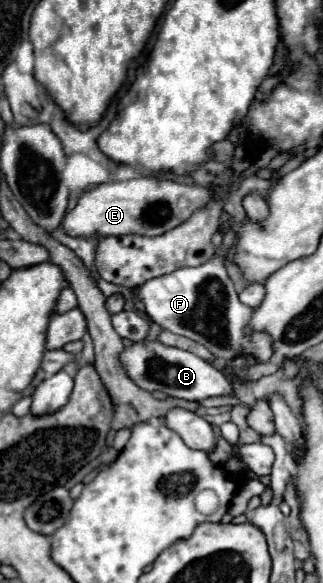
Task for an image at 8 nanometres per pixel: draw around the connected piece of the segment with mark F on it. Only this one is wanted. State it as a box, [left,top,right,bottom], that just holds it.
[132,226,272,360]

